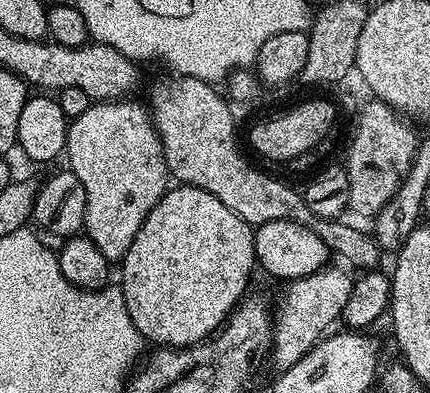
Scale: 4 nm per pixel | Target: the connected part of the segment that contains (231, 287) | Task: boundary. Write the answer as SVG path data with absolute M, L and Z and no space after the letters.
M177 185L166 190L143 221L121 267L119 286L127 301L127 313L135 321L142 340L162 347L193 347L204 343L228 320L230 313L250 290L249 278L255 271L254 228L231 213L219 197L211 197L198 187Z

